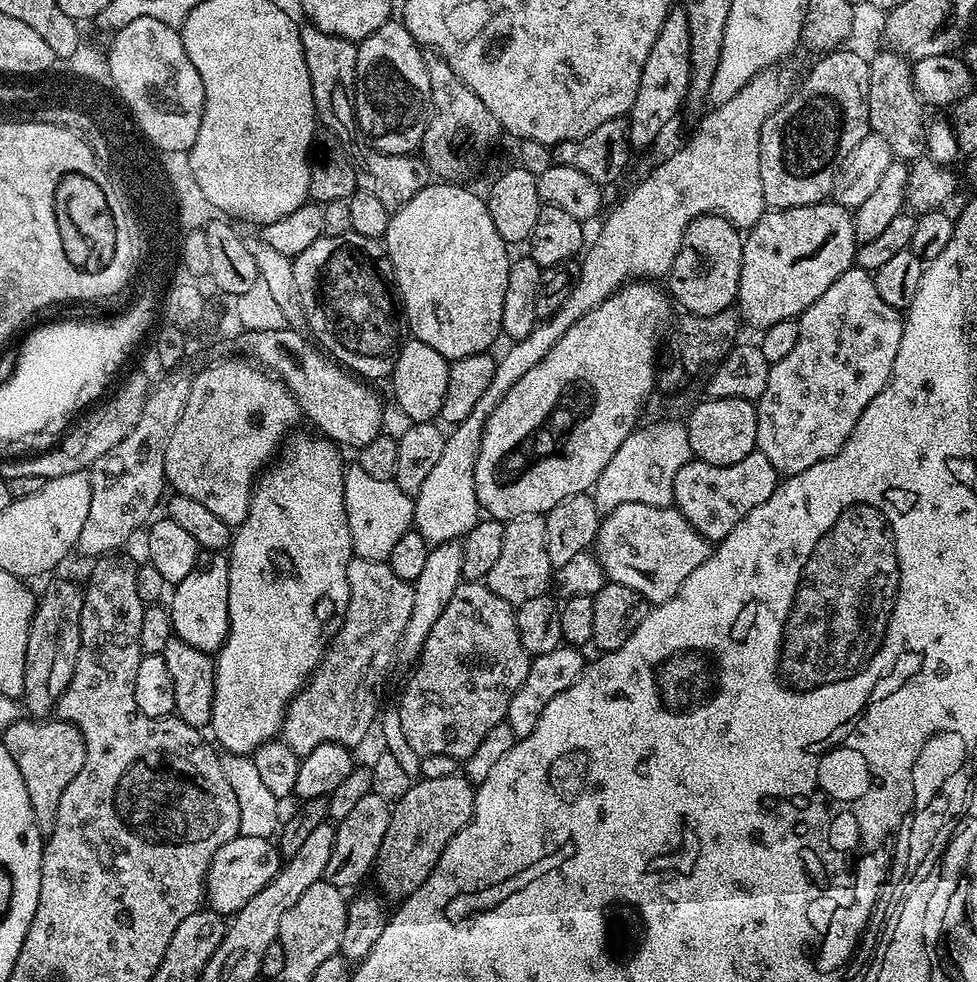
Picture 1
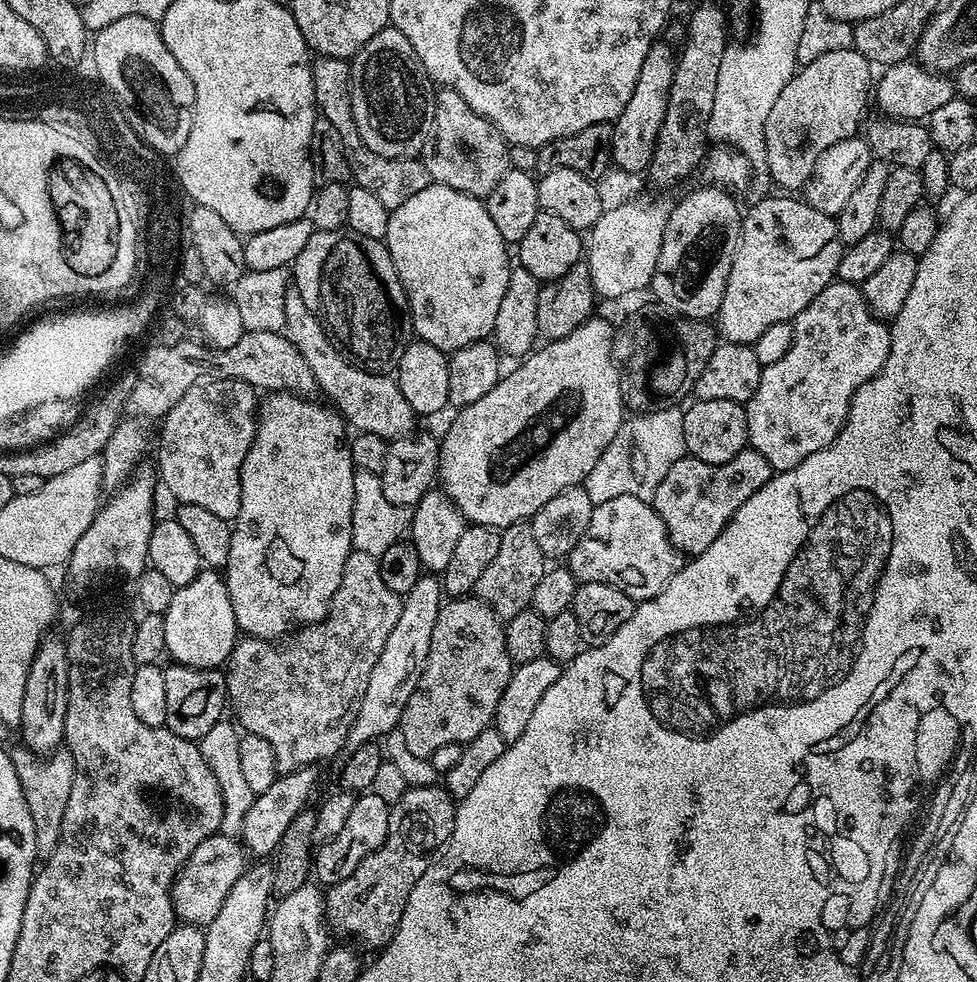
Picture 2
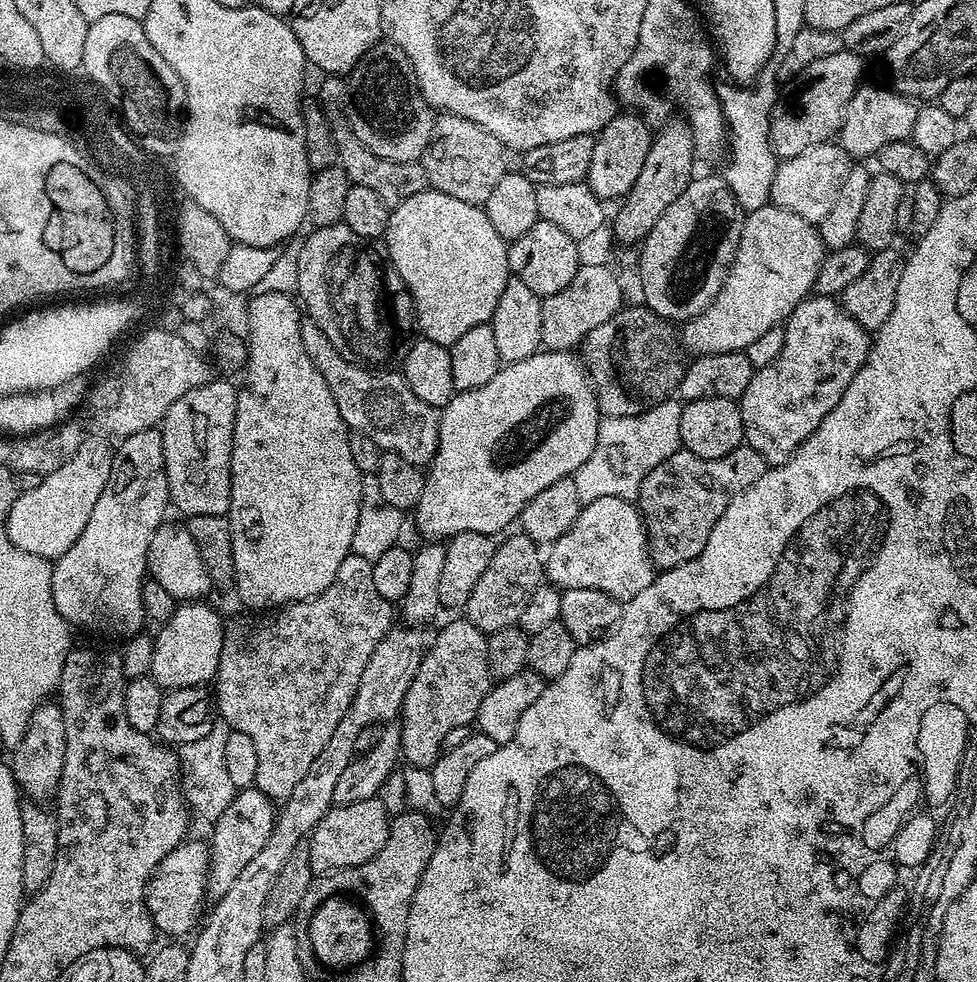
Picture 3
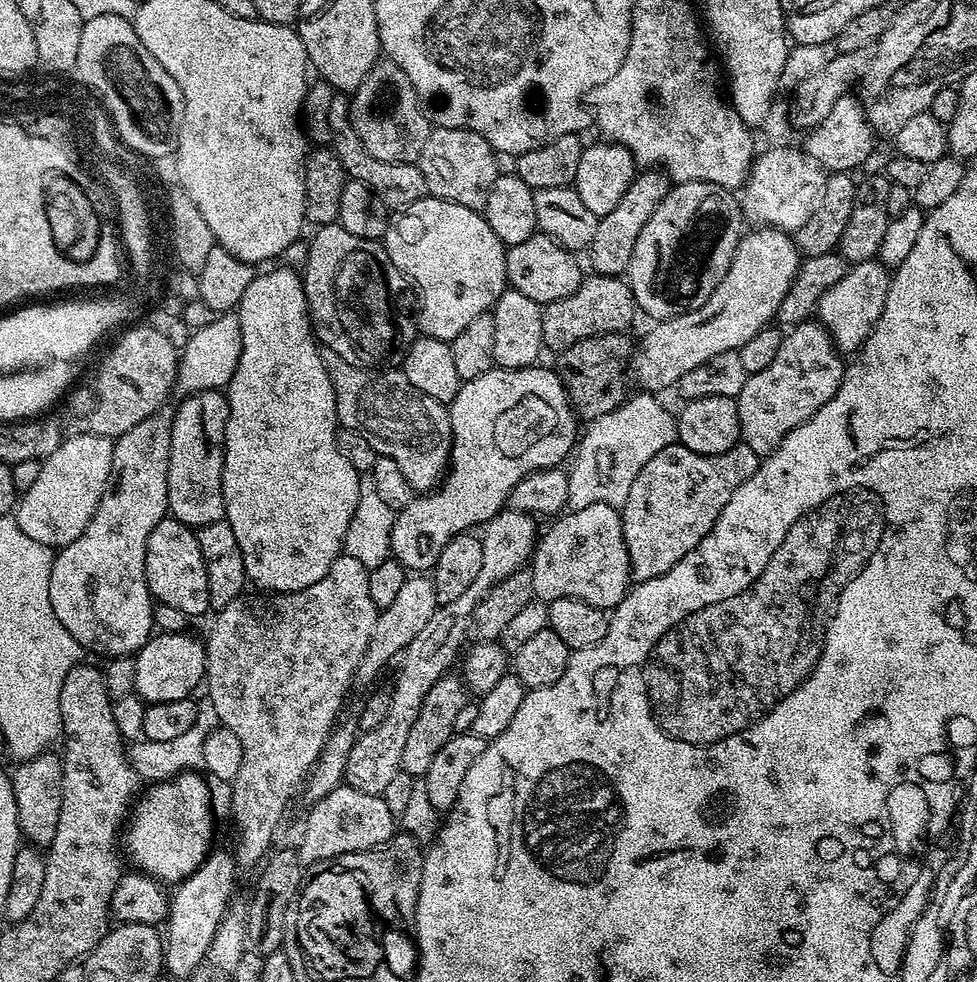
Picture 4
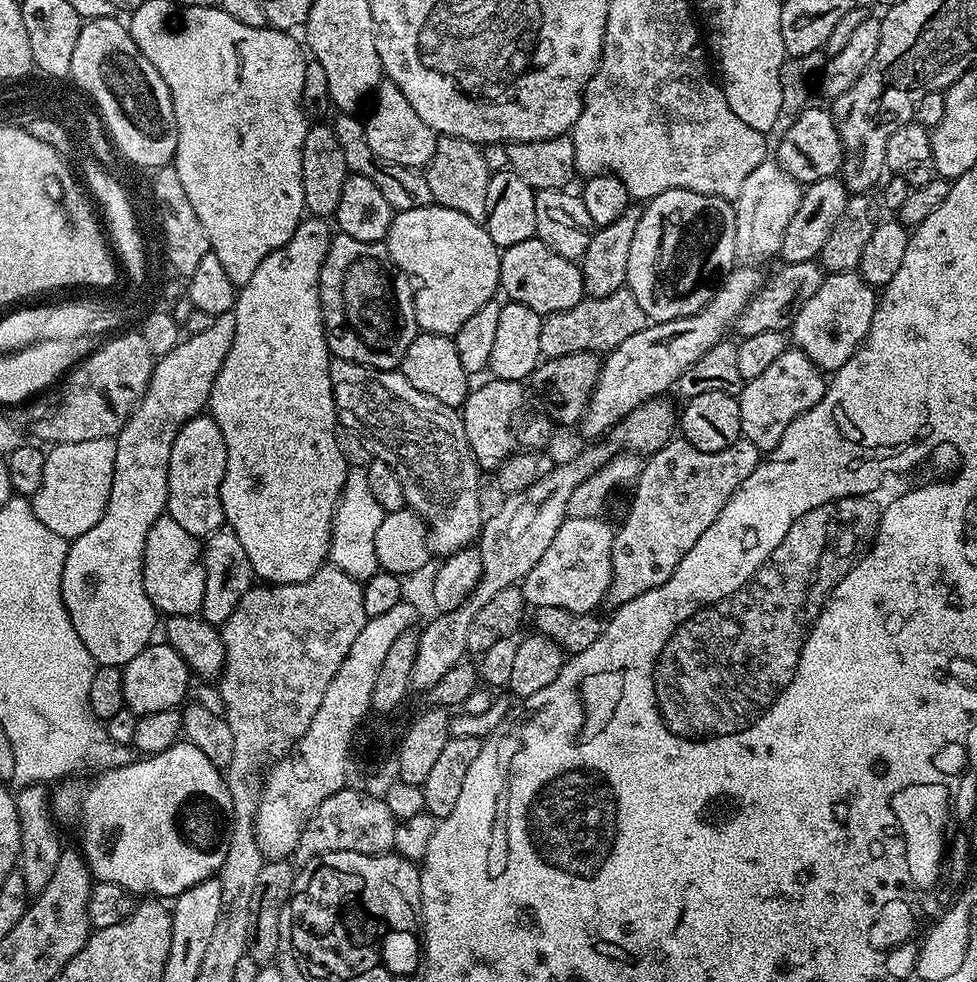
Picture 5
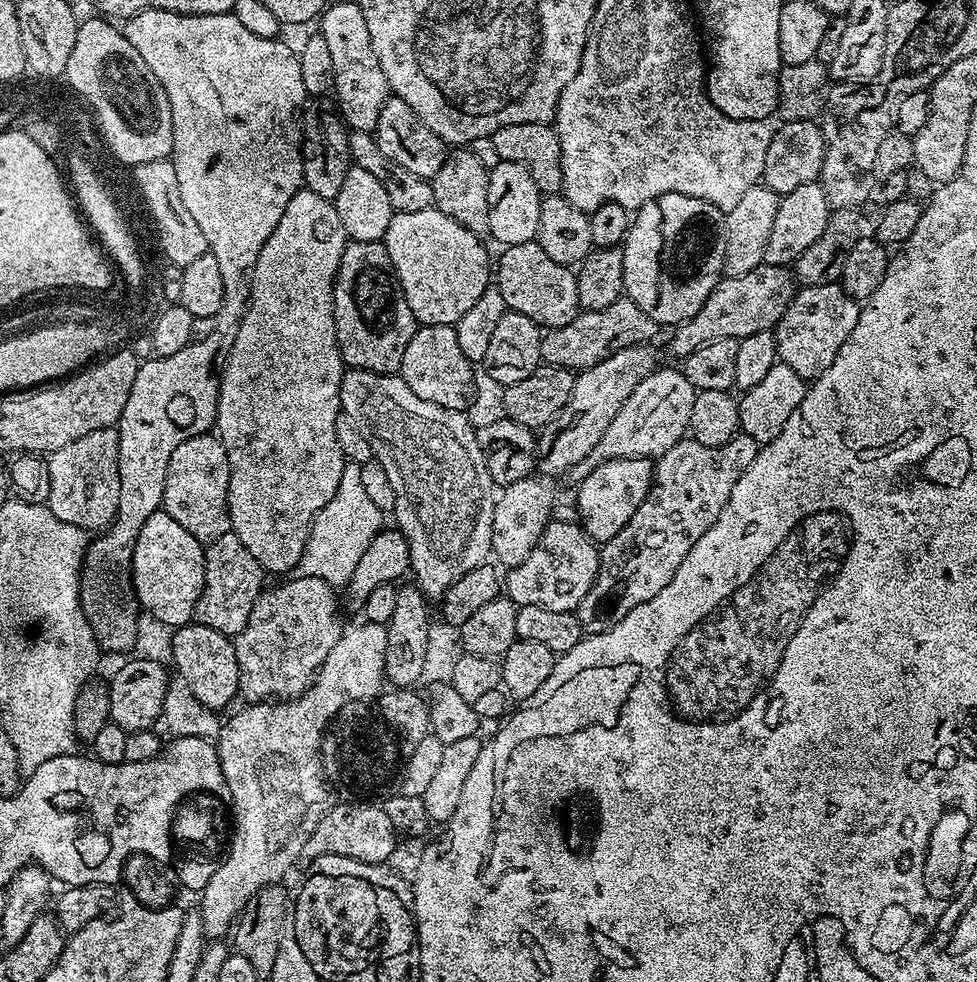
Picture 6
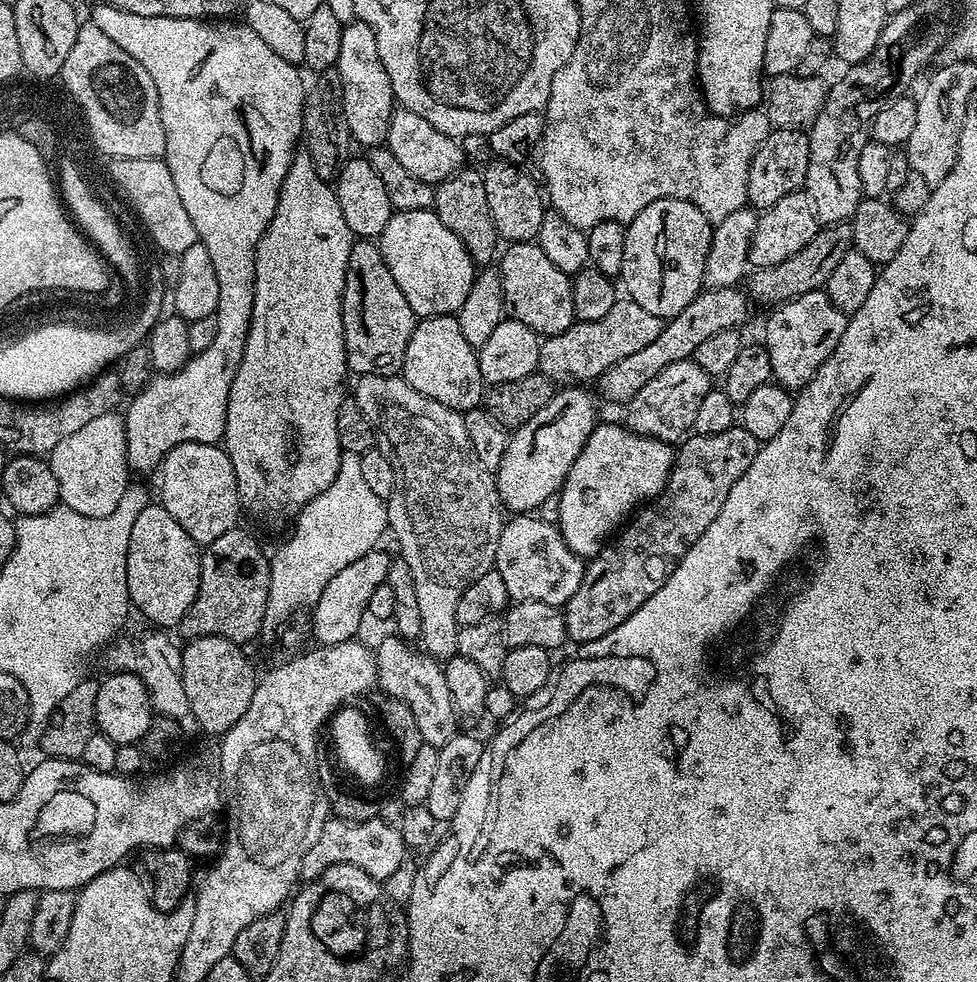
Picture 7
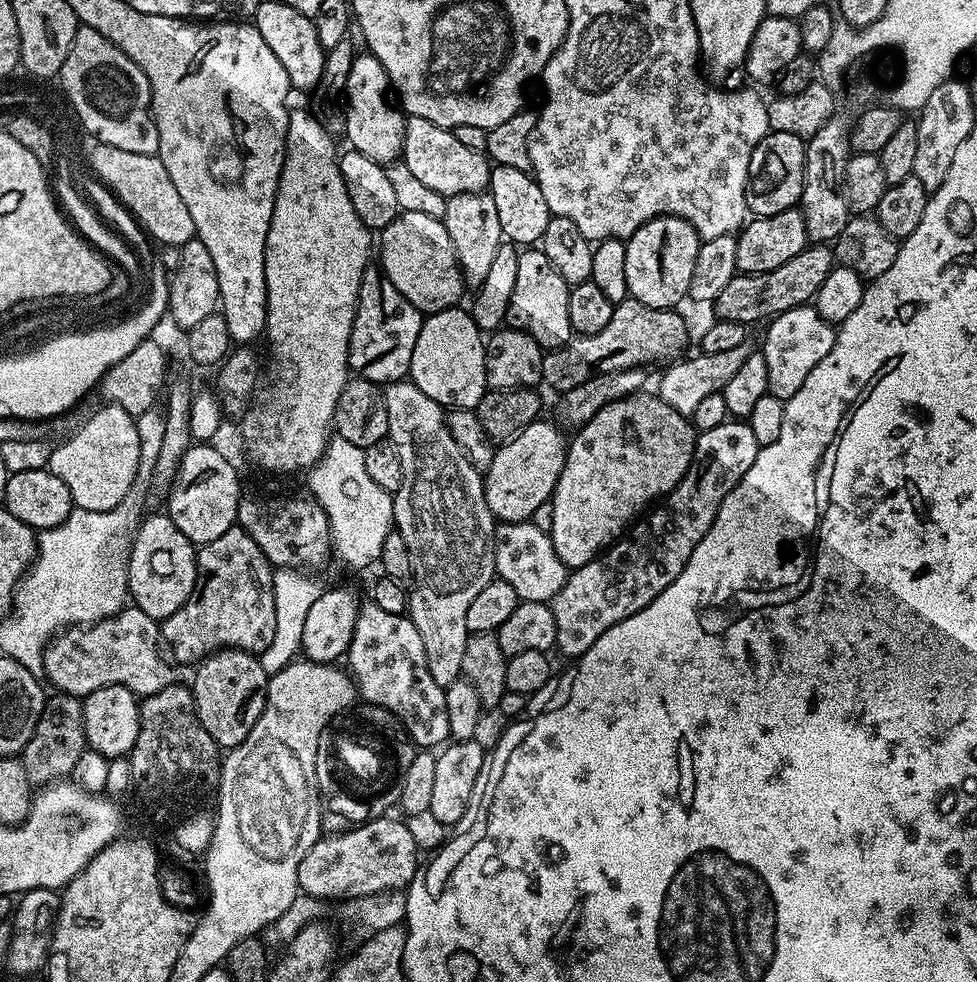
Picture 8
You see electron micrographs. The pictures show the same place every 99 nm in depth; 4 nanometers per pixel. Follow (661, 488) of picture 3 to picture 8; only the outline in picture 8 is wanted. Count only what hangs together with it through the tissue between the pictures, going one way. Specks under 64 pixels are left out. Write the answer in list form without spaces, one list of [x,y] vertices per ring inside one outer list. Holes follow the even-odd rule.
[[[729,418],[722,426],[714,426],[714,430],[706,430],[697,435],[694,458],[676,489],[663,497],[643,519],[633,523],[630,531],[619,537],[611,547],[580,568],[569,571],[568,581],[550,602],[556,623],[558,652],[564,656],[579,658],[583,652],[590,650],[590,646],[594,646],[594,642],[598,642],[602,634],[606,634],[606,630],[610,630],[610,626],[630,618],[630,614],[654,602],[654,598],[658,598],[658,594],[662,594],[662,590],[666,590],[666,586],[670,586],[670,582],[674,582],[674,578],[682,574],[690,554],[694,554],[694,546],[698,546],[706,530],[712,528],[726,494],[734,490],[734,486],[744,477],[746,470],[754,466],[754,458],[761,447],[758,438],[754,438],[754,430],[750,430],[747,422],[740,418]]]

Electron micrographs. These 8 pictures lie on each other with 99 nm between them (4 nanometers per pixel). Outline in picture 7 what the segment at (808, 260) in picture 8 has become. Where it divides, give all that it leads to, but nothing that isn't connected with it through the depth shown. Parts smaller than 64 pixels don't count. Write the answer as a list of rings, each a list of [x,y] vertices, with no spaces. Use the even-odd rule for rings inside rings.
[[[845,222],[823,227],[810,243],[802,246],[802,250],[798,250],[798,254],[794,254],[794,258],[786,258],[786,262],[778,262],[778,266],[755,269],[746,280],[747,295],[755,303],[757,300],[760,304],[768,304],[767,306],[779,306],[802,294],[821,291],[827,285],[831,273],[838,266],[844,253],[851,251],[852,240],[851,223]]]

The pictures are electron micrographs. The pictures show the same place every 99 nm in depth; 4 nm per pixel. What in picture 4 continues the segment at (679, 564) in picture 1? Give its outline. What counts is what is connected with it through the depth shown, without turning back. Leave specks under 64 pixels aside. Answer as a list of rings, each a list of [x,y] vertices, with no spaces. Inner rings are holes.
[[[595,504],[586,506],[586,510],[565,511],[551,524],[552,529],[539,537],[532,553],[533,593],[545,602],[574,598],[595,608],[616,608],[633,583],[620,512],[605,504]]]

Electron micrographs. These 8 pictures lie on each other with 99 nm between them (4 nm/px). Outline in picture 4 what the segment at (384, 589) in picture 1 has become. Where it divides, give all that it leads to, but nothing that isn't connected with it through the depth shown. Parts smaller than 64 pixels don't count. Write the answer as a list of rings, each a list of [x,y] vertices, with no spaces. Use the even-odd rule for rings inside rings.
[[[341,554],[339,558],[314,582],[314,586],[306,586],[297,592],[278,592],[275,594],[259,594],[260,596],[248,596],[241,594],[230,602],[230,606],[219,609],[215,613],[216,621],[212,624],[212,629],[206,635],[206,651],[208,653],[208,666],[206,669],[206,699],[214,702],[216,719],[223,727],[228,728],[234,734],[238,734],[238,742],[242,742],[242,767],[238,774],[230,782],[232,788],[232,816],[236,819],[236,824],[240,827],[240,841],[234,847],[236,863],[241,869],[252,868],[261,863],[269,855],[273,847],[272,839],[276,836],[276,827],[280,824],[280,819],[284,816],[284,811],[288,808],[288,803],[292,800],[292,795],[297,795],[298,789],[303,785],[312,767],[316,765],[316,759],[320,756],[322,746],[328,741],[328,736],[338,723],[341,715],[340,707],[344,704],[344,699],[348,696],[348,687],[353,687],[356,679],[356,671],[362,662],[362,656],[366,654],[366,648],[370,638],[374,634],[378,609],[370,598],[370,582],[368,573],[370,569],[362,566],[358,558],[350,558],[347,554]]]

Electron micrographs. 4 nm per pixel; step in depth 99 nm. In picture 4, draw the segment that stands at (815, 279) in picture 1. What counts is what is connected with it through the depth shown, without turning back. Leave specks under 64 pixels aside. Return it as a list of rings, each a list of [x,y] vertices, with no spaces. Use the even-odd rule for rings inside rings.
[[[756,226],[751,230],[741,235],[726,278],[718,282],[718,290],[710,294],[705,304],[698,306],[698,310],[653,323],[653,328],[638,340],[630,376],[644,387],[641,389],[645,393],[660,394],[663,388],[671,389],[694,366],[702,366],[714,354],[739,350],[758,330],[776,320],[776,312],[800,269],[802,253],[795,239],[780,228]]]

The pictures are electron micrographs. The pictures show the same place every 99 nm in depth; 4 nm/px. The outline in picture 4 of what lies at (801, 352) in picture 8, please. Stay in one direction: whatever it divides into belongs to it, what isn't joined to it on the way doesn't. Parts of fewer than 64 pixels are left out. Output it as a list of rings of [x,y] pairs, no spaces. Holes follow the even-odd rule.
[[[875,258],[861,264],[851,265],[848,273],[839,282],[834,282],[834,286],[830,286],[830,290],[826,290],[826,294],[822,294],[815,315],[818,317],[819,324],[828,331],[830,338],[836,343],[836,347],[840,349],[841,353],[859,352],[861,346],[866,342],[866,338],[874,330],[874,326],[886,306],[889,279],[889,269]]]

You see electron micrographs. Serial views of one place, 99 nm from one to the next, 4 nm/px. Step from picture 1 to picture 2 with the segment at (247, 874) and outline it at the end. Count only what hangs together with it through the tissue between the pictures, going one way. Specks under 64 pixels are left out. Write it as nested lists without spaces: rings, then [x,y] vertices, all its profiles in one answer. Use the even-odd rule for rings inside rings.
[[[217,834],[198,842],[172,883],[172,905],[177,921],[197,926],[214,922],[214,918],[218,918],[218,910],[222,910],[222,902],[226,902],[226,894],[230,894],[230,886],[242,878],[249,864],[246,849],[239,839]]]

